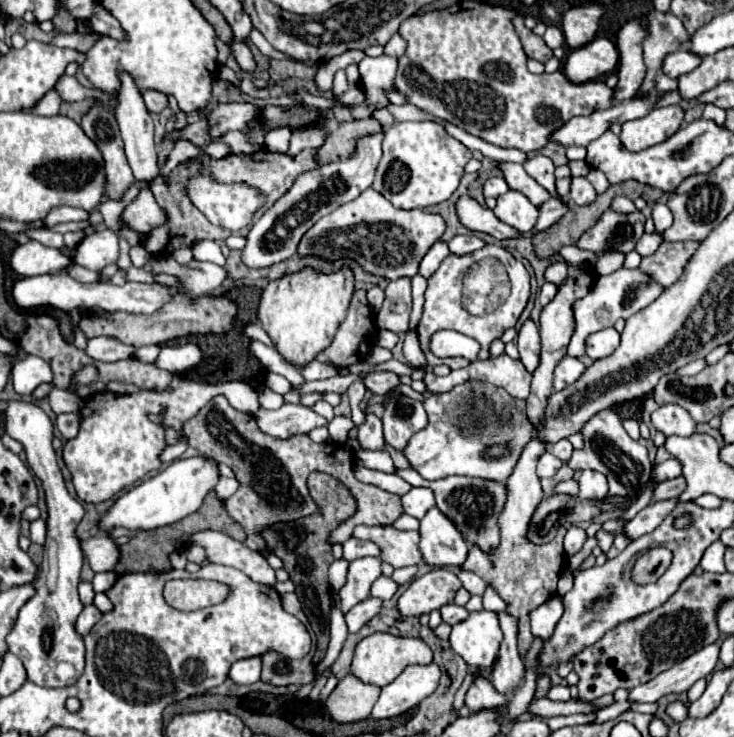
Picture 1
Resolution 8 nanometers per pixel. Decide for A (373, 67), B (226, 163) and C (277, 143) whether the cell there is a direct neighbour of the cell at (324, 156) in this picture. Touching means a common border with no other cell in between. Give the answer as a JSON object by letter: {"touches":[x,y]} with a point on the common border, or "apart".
{"A":{"touches":[362,118]},"B":{"touches":[316,158]},"C":"apart"}

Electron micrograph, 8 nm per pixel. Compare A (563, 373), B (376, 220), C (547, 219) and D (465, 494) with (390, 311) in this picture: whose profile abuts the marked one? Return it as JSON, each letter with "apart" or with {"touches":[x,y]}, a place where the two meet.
{"A":"apart","B":{"touches":[401,276]},"C":"apart","D":"apart"}

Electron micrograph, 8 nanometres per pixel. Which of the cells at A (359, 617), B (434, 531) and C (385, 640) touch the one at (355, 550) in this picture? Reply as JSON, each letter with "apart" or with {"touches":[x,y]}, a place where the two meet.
{"A":"apart","B":"apart","C":"apart"}

